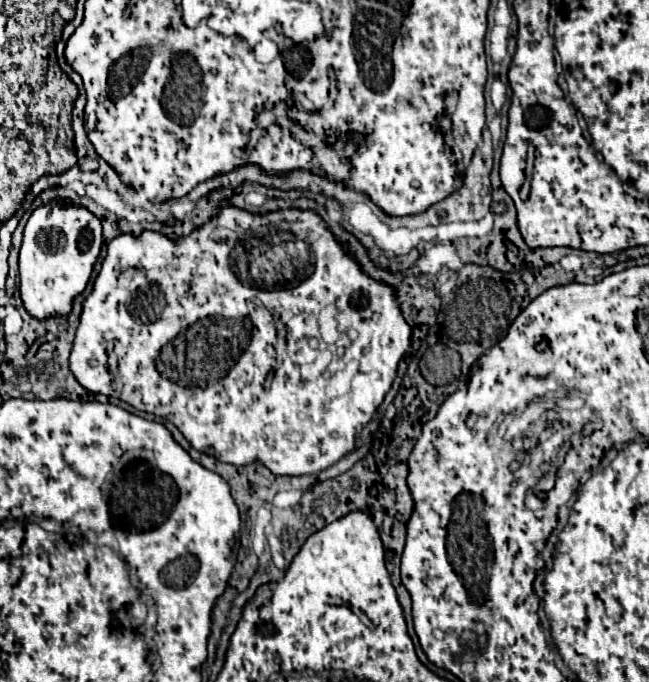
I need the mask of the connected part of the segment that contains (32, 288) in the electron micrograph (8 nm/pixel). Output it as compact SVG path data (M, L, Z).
M54 202L36 208L24 228L20 248L20 298L26 312L36 320L68 316L74 298L84 292L90 280L100 248L100 220L86 208L58 206Z

